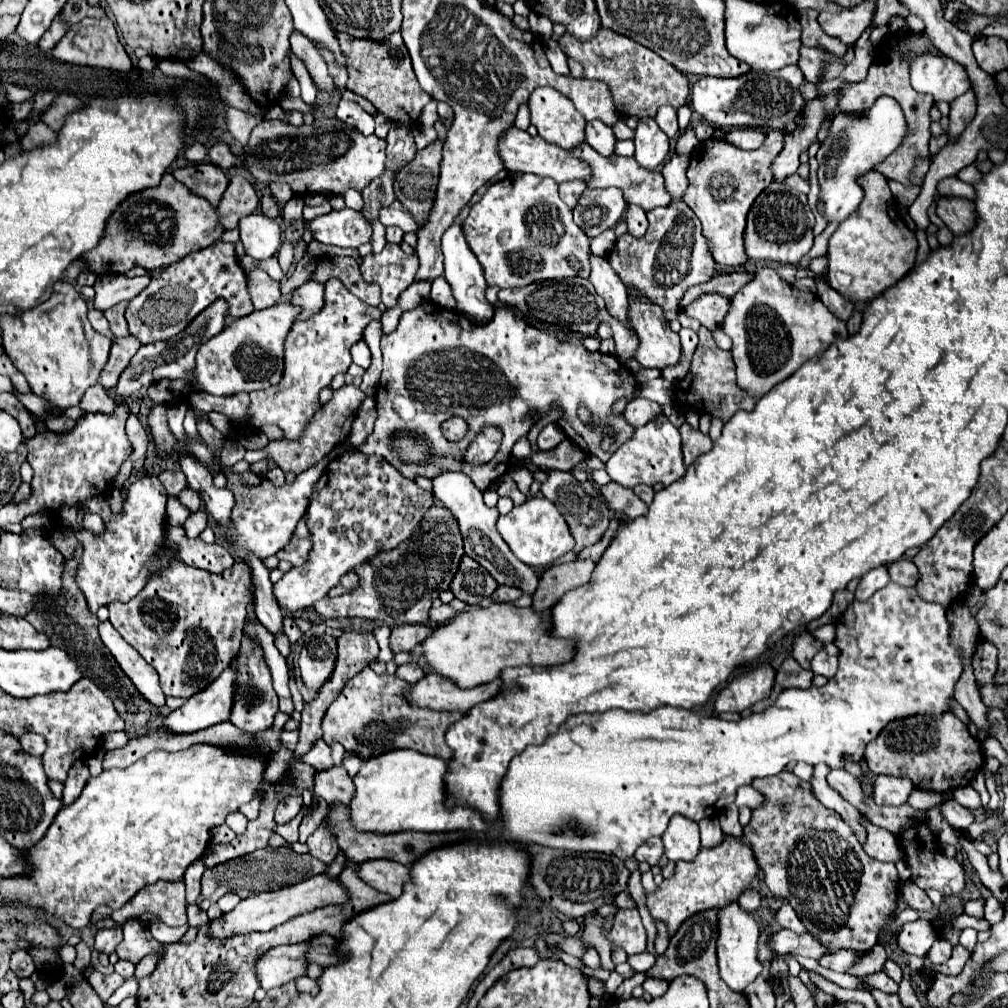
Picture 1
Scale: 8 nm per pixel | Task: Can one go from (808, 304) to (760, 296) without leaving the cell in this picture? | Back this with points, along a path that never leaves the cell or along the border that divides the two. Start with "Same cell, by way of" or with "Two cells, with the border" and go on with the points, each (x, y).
Same cell, by way of (784, 304)

